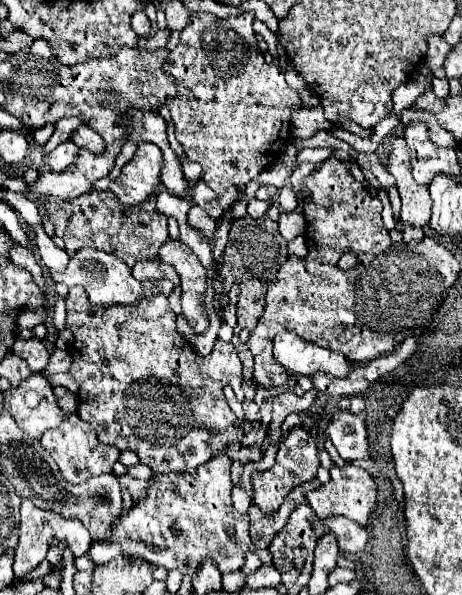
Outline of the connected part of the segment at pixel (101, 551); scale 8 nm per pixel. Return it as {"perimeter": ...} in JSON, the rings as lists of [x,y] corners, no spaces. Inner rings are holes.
{"perimeter":[[[215,454],[209,462],[201,464],[195,474],[153,474],[151,484],[147,488],[147,496],[141,498],[131,510],[127,510],[117,522],[113,532],[113,542],[93,542],[89,556],[95,564],[105,564],[117,556],[133,556],[141,558],[153,566],[163,566],[167,570],[181,570],[183,574],[195,576],[203,558],[213,558],[223,574],[237,572],[245,558],[245,550],[249,550],[249,516],[235,512],[231,502],[231,478],[229,478],[231,458],[225,454]]]}

